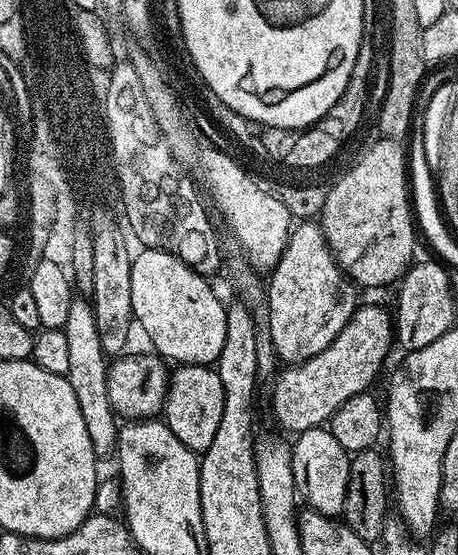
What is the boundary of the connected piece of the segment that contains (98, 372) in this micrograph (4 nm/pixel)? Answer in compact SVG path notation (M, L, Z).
M73 298L70 313L66 317L66 325L62 330L66 333L70 353L70 369L66 378L70 381L70 389L74 389L74 397L78 397L78 409L82 409L82 421L86 421L86 433L90 433L90 441L94 445L94 453L97 457L111 456L118 442L118 416L112 410L108 396L109 360L99 340L95 314L87 298Z

